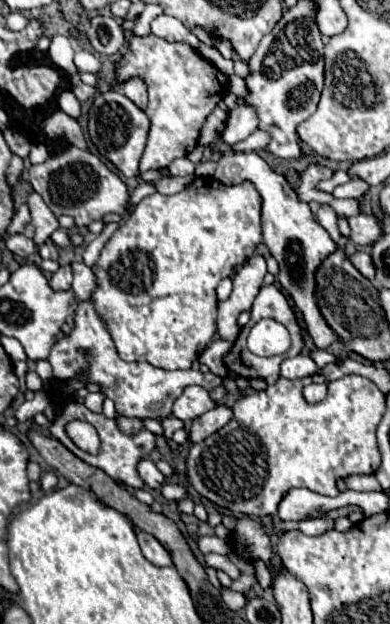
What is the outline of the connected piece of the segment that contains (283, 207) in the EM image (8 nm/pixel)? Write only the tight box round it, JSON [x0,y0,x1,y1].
[214,151,338,349]

